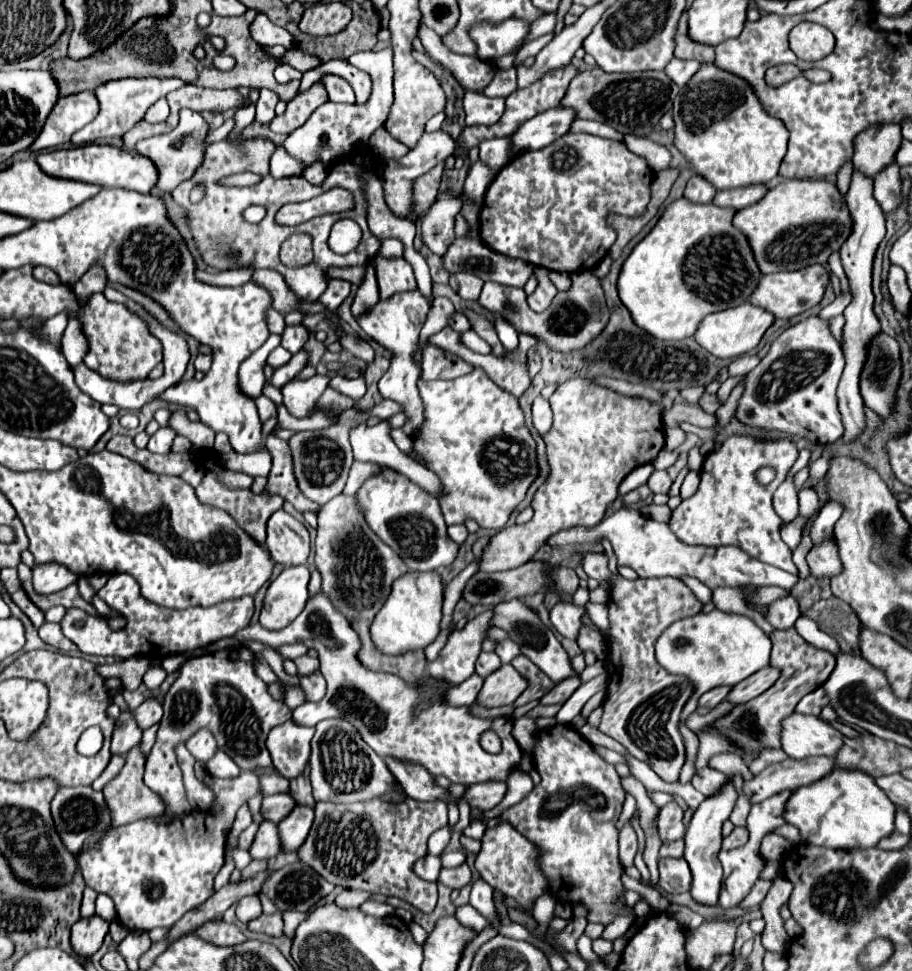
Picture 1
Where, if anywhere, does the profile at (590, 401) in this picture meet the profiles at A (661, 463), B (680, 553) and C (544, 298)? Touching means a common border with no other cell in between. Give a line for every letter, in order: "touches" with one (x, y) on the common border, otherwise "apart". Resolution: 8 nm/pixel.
A: touches (656, 454)
B: touches (574, 527)
C: apart

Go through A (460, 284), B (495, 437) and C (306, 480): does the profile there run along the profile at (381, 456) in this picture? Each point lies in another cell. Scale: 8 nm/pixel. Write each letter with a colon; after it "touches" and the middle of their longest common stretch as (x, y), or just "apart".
A: apart
B: touches (438, 479)
C: touches (348, 437)

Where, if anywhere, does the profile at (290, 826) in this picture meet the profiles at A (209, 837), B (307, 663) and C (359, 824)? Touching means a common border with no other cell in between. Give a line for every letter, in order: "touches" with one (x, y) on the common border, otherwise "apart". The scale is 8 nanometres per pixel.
A: apart
B: apart
C: touches (309, 829)

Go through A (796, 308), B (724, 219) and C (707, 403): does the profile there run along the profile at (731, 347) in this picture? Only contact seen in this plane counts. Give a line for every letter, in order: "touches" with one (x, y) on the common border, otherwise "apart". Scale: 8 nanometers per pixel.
A: touches (763, 308)
B: touches (716, 311)
C: apart

